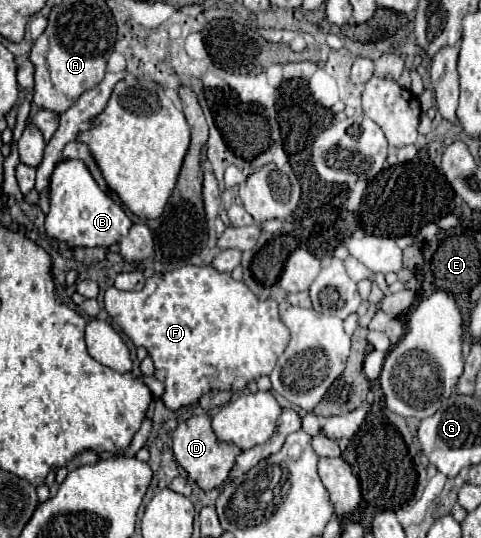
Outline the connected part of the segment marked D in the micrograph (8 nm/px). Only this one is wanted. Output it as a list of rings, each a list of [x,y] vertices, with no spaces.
[[[194,415],[182,423],[178,423],[176,431],[172,433],[172,451],[178,461],[178,465],[188,473],[190,479],[196,481],[196,485],[202,491],[212,491],[222,487],[232,467],[236,465],[236,457],[242,453],[234,443],[220,443],[216,433],[212,431],[212,417],[210,415]]]

